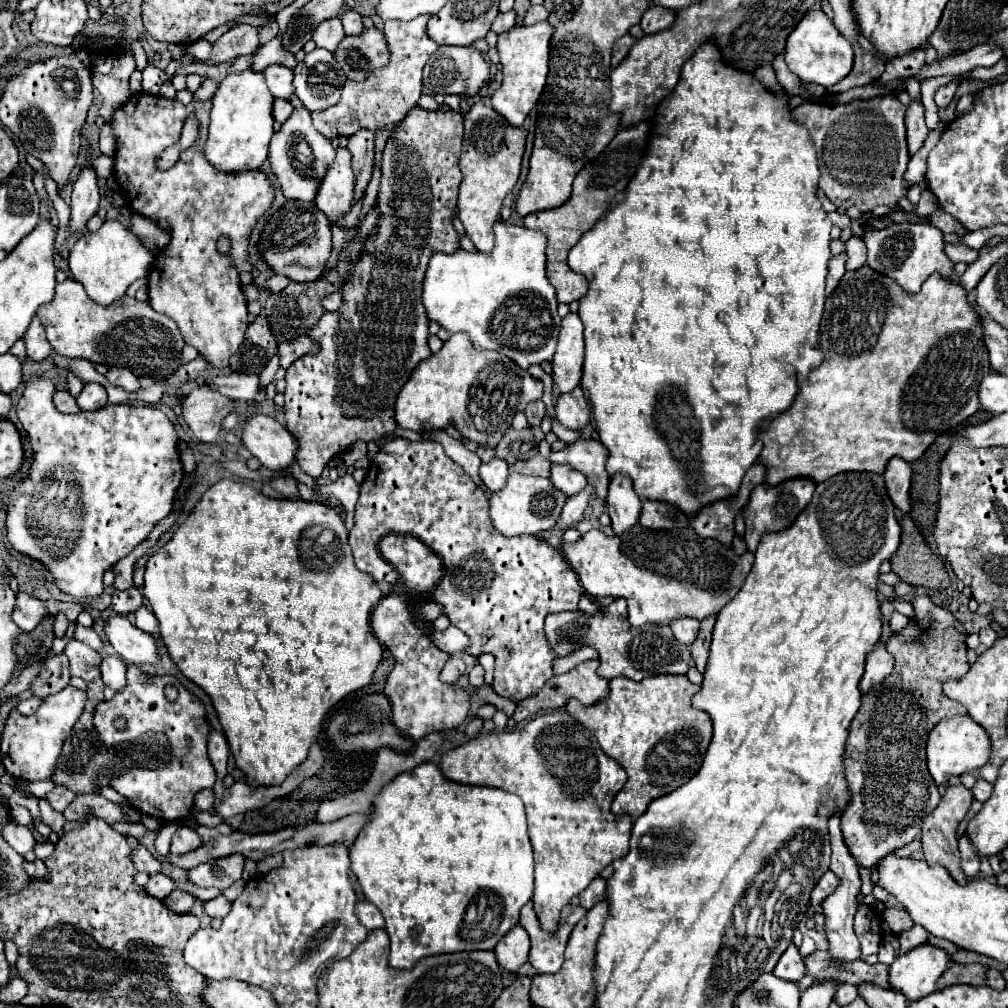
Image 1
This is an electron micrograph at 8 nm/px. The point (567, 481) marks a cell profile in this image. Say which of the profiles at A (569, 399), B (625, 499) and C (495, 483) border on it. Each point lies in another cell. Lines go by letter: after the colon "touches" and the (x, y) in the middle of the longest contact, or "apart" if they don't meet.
A: apart
B: apart
C: apart

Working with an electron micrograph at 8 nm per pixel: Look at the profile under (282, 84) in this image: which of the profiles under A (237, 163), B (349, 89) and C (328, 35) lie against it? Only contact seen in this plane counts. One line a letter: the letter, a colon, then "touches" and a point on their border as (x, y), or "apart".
A: touches (267, 85)
B: apart
C: apart

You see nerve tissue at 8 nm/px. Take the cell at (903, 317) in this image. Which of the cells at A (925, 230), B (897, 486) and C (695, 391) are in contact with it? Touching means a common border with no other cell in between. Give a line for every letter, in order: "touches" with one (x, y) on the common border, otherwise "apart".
A: touches (901, 285)
B: touches (893, 457)
C: touches (801, 377)

